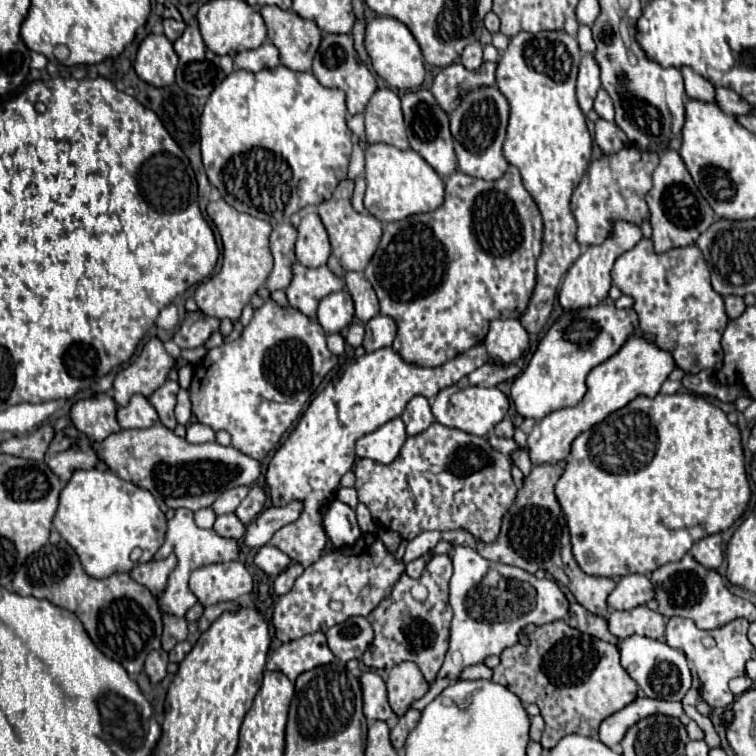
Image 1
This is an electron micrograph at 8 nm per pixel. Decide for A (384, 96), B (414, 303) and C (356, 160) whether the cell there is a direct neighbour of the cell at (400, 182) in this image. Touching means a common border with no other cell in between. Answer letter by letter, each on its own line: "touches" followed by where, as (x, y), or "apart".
A: touches (388, 144)
B: touches (422, 212)
C: touches (365, 161)

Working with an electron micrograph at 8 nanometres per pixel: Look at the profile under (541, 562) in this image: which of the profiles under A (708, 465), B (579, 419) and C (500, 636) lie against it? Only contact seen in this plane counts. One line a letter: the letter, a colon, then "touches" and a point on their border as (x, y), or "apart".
A: touches (569, 535)
B: touches (545, 463)
C: touches (494, 560)

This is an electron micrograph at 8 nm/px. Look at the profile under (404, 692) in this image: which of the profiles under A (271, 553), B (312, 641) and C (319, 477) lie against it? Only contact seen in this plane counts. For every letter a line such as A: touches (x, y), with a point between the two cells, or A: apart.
A: apart
B: apart
C: apart

